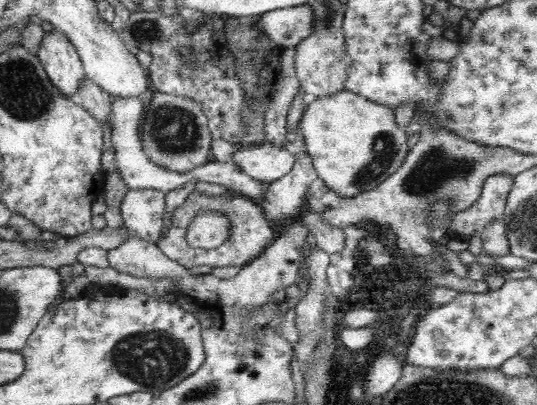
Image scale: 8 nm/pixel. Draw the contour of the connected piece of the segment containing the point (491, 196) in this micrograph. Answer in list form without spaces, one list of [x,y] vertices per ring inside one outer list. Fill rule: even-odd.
[[[492,175],[485,180],[482,194],[469,209],[460,211],[453,215],[451,223],[449,223],[449,242],[451,240],[467,241],[473,237],[473,233],[480,233],[487,227],[493,220],[502,220],[506,210],[506,203],[513,185],[514,177],[509,175]]]

